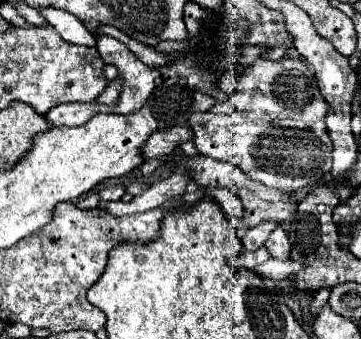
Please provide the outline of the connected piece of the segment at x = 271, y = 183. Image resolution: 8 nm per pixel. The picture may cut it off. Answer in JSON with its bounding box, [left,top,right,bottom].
[187,114,331,192]

